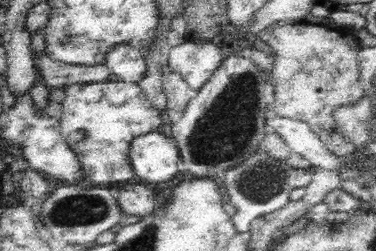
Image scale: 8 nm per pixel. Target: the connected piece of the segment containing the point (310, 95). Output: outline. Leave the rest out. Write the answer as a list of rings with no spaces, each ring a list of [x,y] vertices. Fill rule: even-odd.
[[[329,17],[319,20],[285,20],[270,24],[257,35],[276,53],[273,57],[272,77],[267,82],[274,87],[274,102],[270,109],[279,117],[303,121],[337,157],[350,157],[356,147],[343,140],[333,118],[336,107],[360,99],[360,47],[357,33],[339,26]]]

